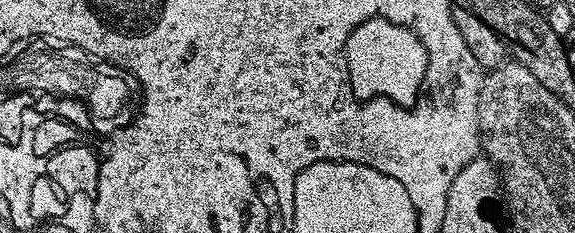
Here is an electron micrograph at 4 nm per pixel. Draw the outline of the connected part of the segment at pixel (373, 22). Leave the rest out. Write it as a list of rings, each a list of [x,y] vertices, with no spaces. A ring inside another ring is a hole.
[[[379,18],[370,19],[369,23],[358,20],[352,31],[350,41],[350,67],[356,91],[390,91],[392,97],[398,99],[398,107],[403,115],[410,113],[410,107],[414,107],[414,89],[410,83],[414,83],[414,71],[424,69],[424,50],[422,43],[413,38],[410,30],[403,28],[400,35],[406,39],[386,39],[387,28],[384,21]],[[398,87],[398,91],[394,91]]]

